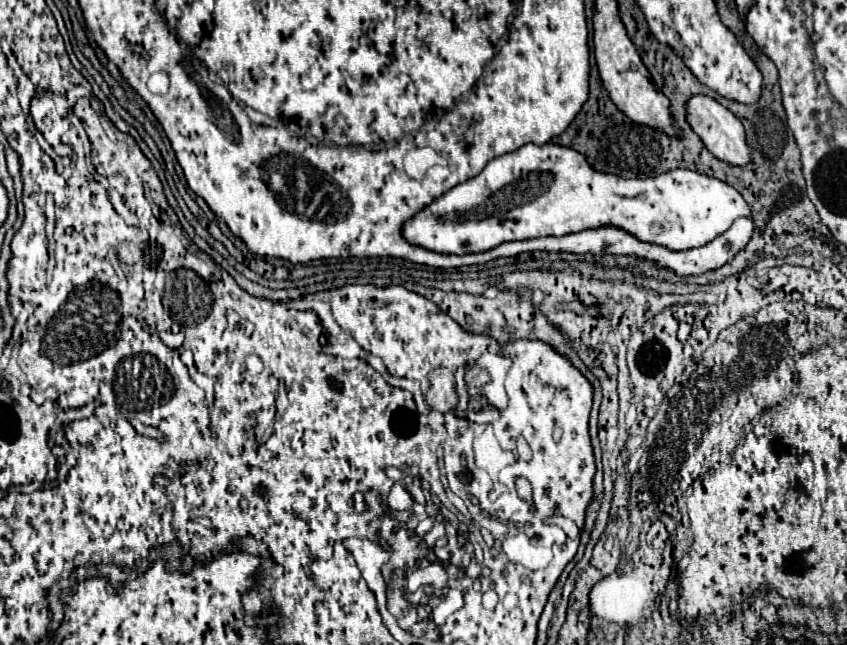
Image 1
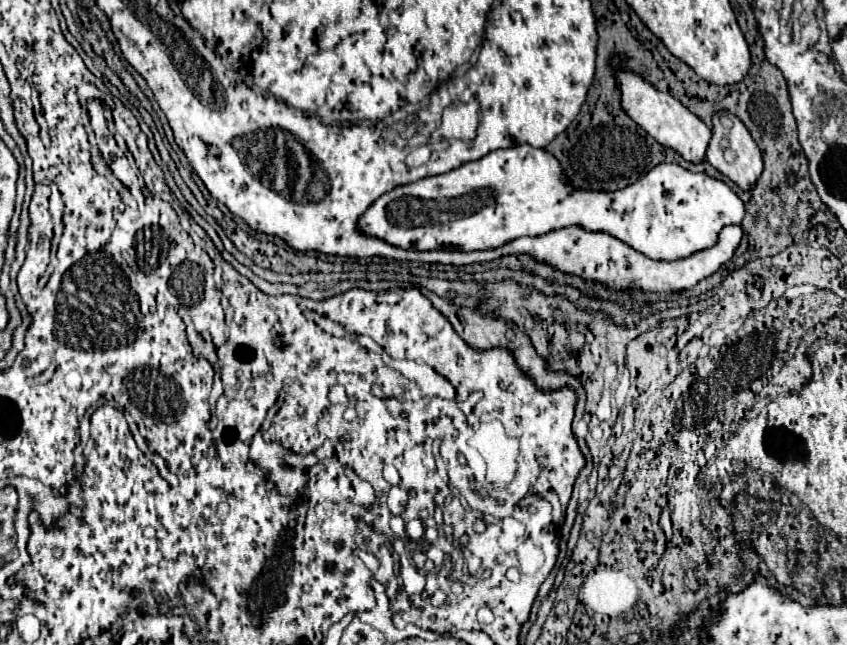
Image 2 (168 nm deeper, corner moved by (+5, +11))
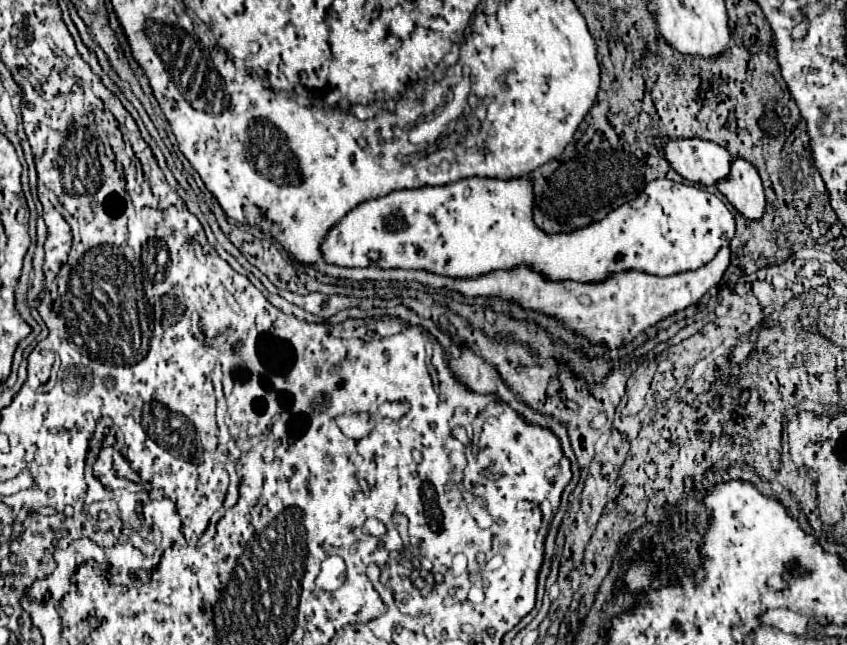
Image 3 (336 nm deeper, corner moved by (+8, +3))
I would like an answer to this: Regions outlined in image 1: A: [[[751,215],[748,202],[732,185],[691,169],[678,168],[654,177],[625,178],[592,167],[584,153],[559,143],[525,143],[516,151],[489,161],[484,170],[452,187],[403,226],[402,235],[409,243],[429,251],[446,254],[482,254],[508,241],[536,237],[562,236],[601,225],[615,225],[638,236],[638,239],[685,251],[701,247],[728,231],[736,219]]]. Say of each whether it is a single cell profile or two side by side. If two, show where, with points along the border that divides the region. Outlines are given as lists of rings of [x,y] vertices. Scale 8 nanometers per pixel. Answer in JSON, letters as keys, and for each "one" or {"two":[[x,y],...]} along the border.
{"A":"one"}

